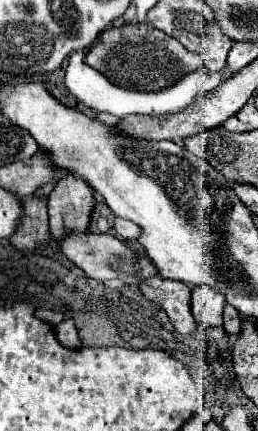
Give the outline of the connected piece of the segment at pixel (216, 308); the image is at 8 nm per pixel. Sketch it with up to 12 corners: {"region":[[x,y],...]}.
{"region":[[209,286],[193,288],[197,324],[223,326],[225,296]]}

